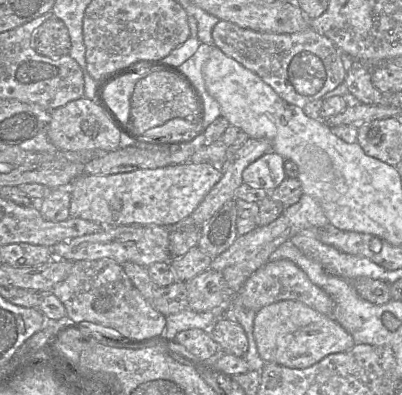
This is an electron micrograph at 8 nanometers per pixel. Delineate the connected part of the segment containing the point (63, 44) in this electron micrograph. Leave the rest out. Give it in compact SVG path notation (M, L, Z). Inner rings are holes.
M53 16L34 30L31 46L45 57L59 58L69 54L71 40L63 21Z

